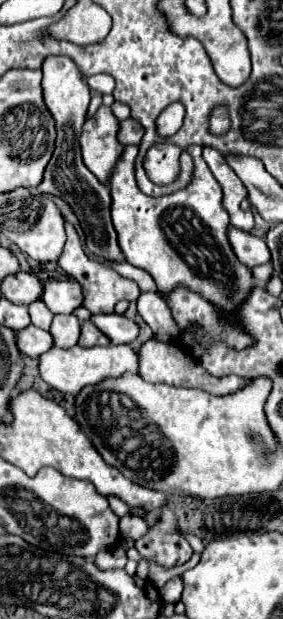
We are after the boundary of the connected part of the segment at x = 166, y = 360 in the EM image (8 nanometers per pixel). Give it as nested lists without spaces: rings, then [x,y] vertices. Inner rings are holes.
[[[155,338],[149,340],[147,344],[143,344],[143,348],[139,350],[139,376],[147,382],[163,382],[163,384],[169,384],[169,386],[199,388],[199,390],[205,390],[205,392],[215,394],[215,396],[225,396],[229,392],[235,392],[243,384],[247,384],[247,380],[239,378],[239,376],[215,378],[203,366],[199,366],[199,362],[195,362],[185,350],[181,350],[175,344],[163,344]]]

